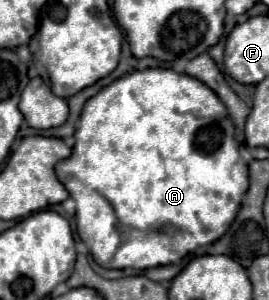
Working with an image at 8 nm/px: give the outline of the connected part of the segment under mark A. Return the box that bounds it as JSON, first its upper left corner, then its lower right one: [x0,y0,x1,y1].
[55,68,249,271]

